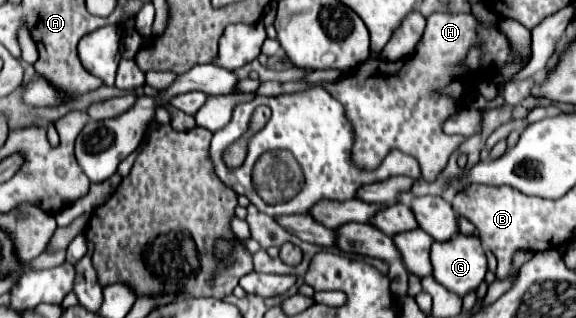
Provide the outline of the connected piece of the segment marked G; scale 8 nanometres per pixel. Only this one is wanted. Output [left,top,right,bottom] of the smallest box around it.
[430,232,486,296]

